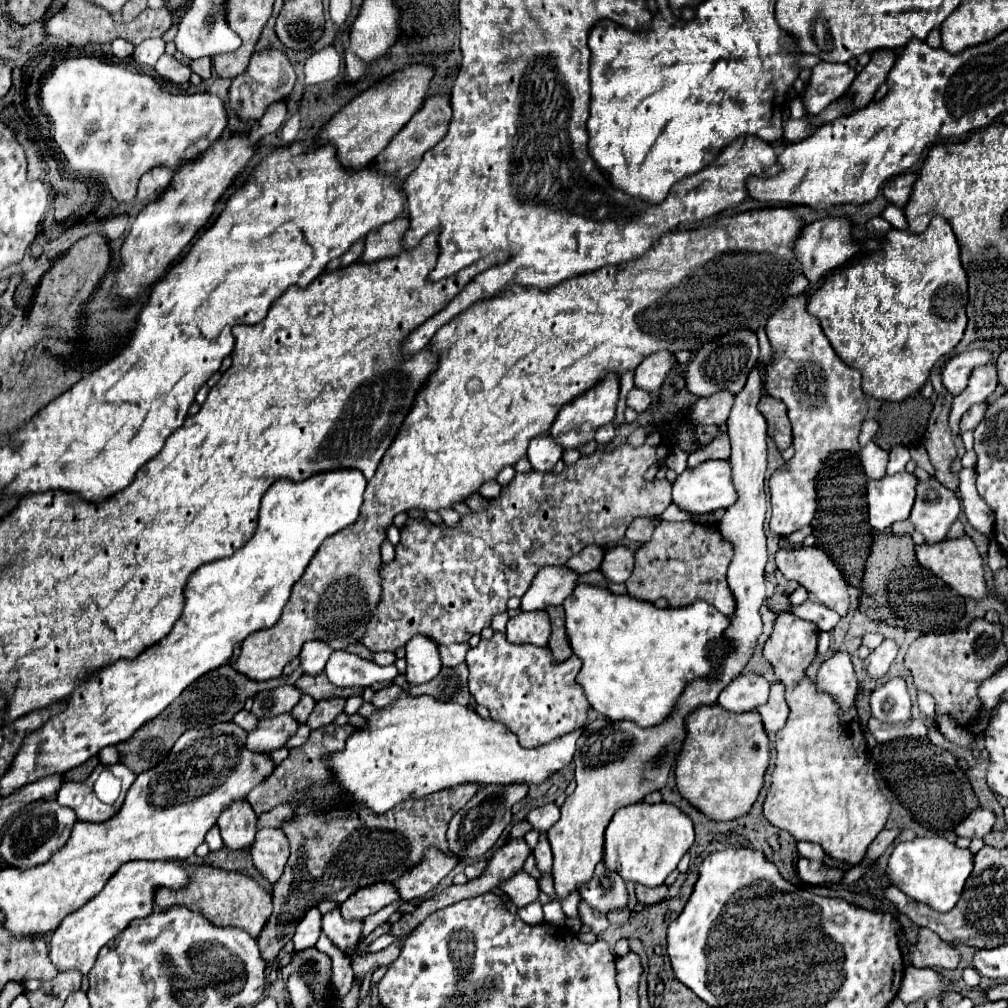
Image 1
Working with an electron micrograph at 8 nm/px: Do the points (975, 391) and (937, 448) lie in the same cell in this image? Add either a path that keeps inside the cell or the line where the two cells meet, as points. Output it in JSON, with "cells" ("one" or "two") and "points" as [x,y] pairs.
{"cells":"two","points":[[954,396],[952,402],[952,409],[948,418],[948,426],[949,431],[954,436],[961,435]]}

